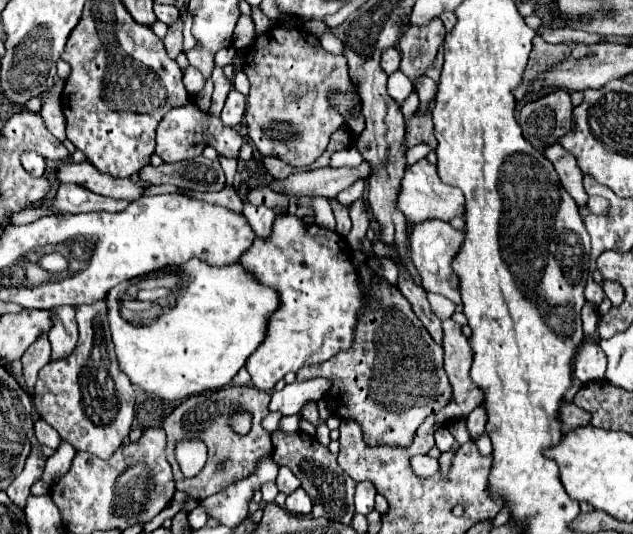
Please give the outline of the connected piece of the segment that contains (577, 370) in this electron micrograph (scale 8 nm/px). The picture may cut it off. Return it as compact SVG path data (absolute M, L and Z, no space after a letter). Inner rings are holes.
M584 340L574 356L572 374L582 382L596 382L602 380L606 372L606 356L596 340Z

